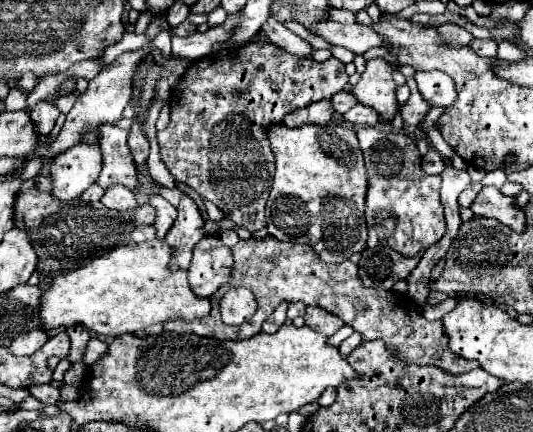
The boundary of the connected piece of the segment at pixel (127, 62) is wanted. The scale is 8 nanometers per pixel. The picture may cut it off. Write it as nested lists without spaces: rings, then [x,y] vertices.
[[[167,30],[159,32],[155,38],[153,38],[153,44],[149,48],[143,48],[143,50],[135,50],[135,52],[125,52],[121,54],[111,66],[107,66],[105,70],[101,70],[87,86],[87,92],[83,96],[77,98],[75,106],[69,110],[67,114],[67,120],[59,132],[59,136],[49,144],[47,148],[47,154],[61,154],[63,150],[71,148],[71,146],[77,146],[83,138],[85,132],[101,126],[101,124],[115,124],[121,116],[123,116],[123,110],[125,106],[129,104],[129,98],[131,98],[131,80],[133,80],[133,74],[135,74],[135,68],[139,64],[139,60],[143,60],[153,48],[159,48],[165,56],[171,52],[171,36]]]

